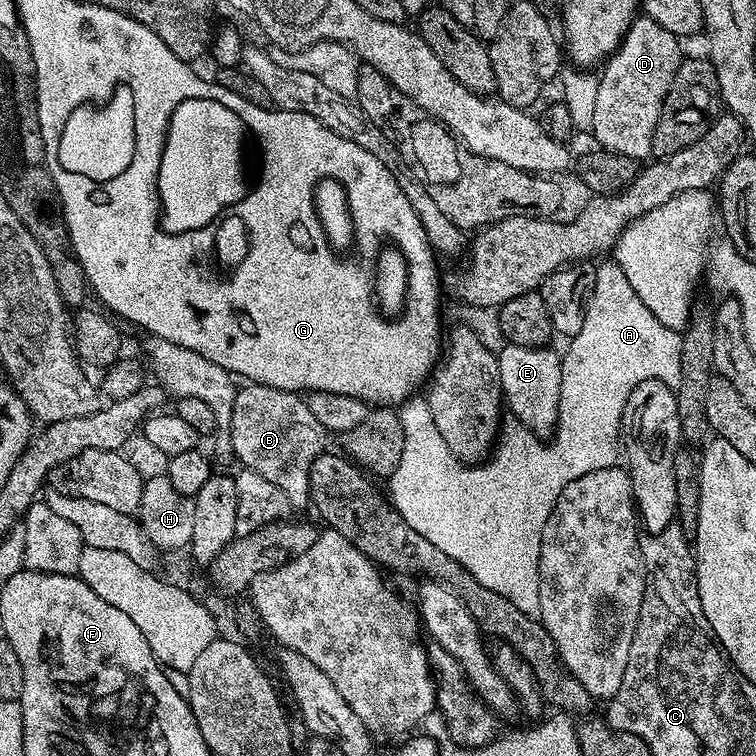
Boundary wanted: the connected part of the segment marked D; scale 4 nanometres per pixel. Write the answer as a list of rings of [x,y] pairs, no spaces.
[[[640,14],[628,27],[619,48],[603,65],[600,85],[592,100],[592,132],[605,152],[626,154],[638,162],[652,156],[652,139],[674,74],[682,63],[681,41],[670,30]]]

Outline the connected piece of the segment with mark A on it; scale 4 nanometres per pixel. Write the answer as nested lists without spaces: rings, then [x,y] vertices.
[[[615,262],[597,267],[595,273],[596,281],[588,297],[588,307],[584,309],[582,330],[567,341],[568,349],[562,352],[560,422],[549,442],[535,436],[520,420],[508,418],[503,421],[490,458],[473,466],[457,460],[446,442],[442,442],[442,434],[438,434],[438,426],[434,426],[434,414],[430,414],[430,406],[423,395],[412,396],[398,408],[406,446],[398,470],[386,480],[392,507],[415,532],[426,538],[426,542],[434,542],[442,554],[450,554],[454,562],[466,566],[486,590],[510,598],[522,614],[534,617],[539,617],[542,606],[538,594],[542,530],[558,502],[558,494],[575,479],[613,467],[619,461],[624,410],[637,386],[647,380],[660,380],[675,389],[682,378],[681,333],[670,326],[662,326],[662,322],[646,310],[646,302],[634,294],[634,286],[626,282],[626,274],[622,274]]]

